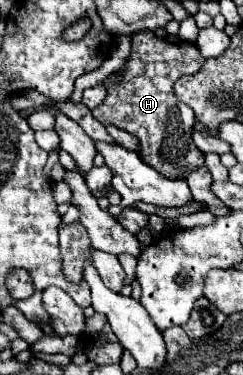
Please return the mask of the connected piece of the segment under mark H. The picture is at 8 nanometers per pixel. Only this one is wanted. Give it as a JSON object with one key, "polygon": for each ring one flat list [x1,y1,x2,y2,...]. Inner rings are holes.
{"polygon":[[139,31,133,35,133,49,131,49,129,61,125,65,125,71,119,71,123,81,119,85,103,83,107,87,107,99,99,107,95,107,91,113,103,125,117,125,119,129,133,133,141,141,141,151,139,151,141,159,147,165,151,165,155,171,159,171,161,175,165,175,169,179,185,179,193,169,197,169,205,161,205,155,195,147,195,143,191,139,195,115,193,115,191,107,187,107,175,99,173,83,183,75,197,73,203,63,205,63,205,57,199,53,199,49,193,43,187,43,187,41,169,43,165,39,156,37,152,31]]}

